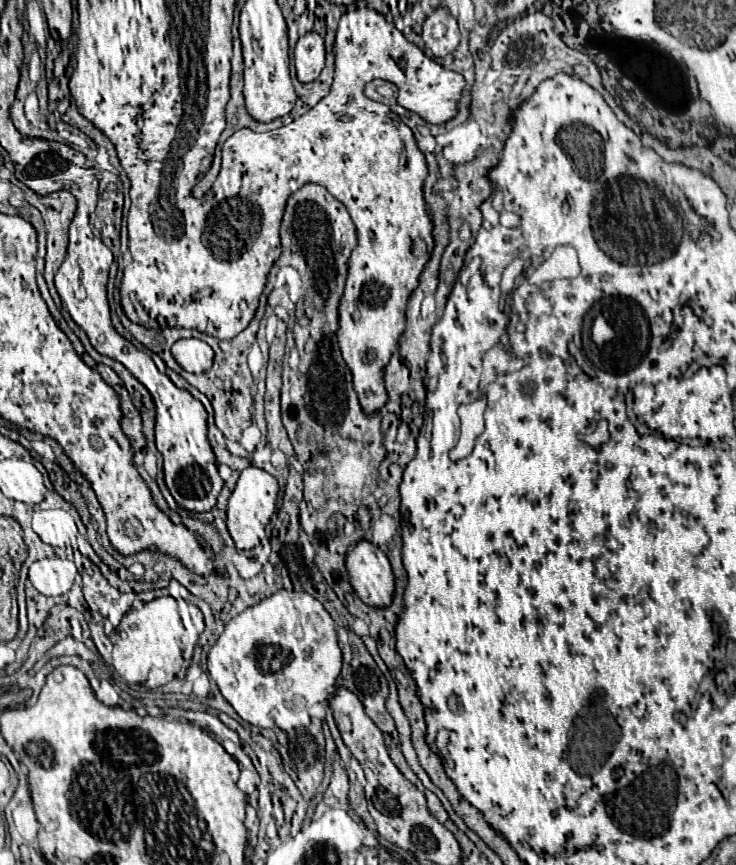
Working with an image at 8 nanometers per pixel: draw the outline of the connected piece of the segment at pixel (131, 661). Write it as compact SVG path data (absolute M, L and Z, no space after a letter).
M171 596L155 598L143 604L139 610L131 610L121 620L117 628L119 640L117 646L113 646L113 668L117 668L117 674L127 684L159 688L171 682L185 666L185 660L192 658L199 635L205 628L204 617L196 605L187 603L180 596L176 601Z

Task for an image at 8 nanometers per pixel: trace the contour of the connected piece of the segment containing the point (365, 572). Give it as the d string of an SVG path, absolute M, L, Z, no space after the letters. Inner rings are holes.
M359 540L345 556L351 586L369 606L389 606L395 578L387 556L369 540Z

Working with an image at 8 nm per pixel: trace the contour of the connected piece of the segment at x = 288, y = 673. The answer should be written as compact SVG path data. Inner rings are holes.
M279 590L255 606L247 608L233 620L225 624L223 634L211 646L207 654L207 670L209 678L217 682L223 698L235 708L235 712L257 728L281 728L293 730L297 726L309 724L309 708L317 702L325 702L329 698L329 690L333 688L339 672L341 672L341 650L337 646L337 632L329 612L323 608L319 600L309 596L307 592L287 592ZM273 646L275 650L275 672L271 666L261 666L261 648Z

